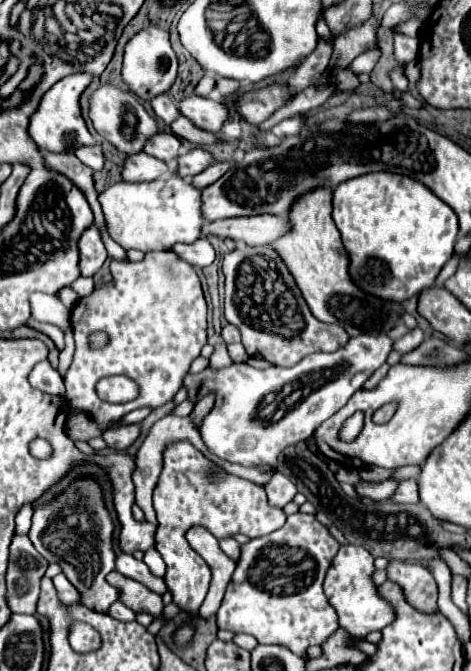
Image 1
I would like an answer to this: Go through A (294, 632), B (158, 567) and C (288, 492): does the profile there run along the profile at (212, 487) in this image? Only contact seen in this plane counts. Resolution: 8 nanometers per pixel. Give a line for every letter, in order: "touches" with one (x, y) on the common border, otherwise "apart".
A: touches (281, 526)
B: touches (162, 560)
C: touches (268, 499)

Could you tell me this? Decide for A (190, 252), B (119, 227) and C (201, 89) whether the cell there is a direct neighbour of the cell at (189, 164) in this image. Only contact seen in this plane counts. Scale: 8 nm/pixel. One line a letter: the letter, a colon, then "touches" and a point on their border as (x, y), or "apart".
A: apart
B: touches (181, 177)
C: apart

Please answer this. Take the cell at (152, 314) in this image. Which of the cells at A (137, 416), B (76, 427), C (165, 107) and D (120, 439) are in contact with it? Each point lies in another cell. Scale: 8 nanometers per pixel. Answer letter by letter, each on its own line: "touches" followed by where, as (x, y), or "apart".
A: touches (133, 410)
B: touches (90, 416)
C: apart
D: touches (111, 428)

